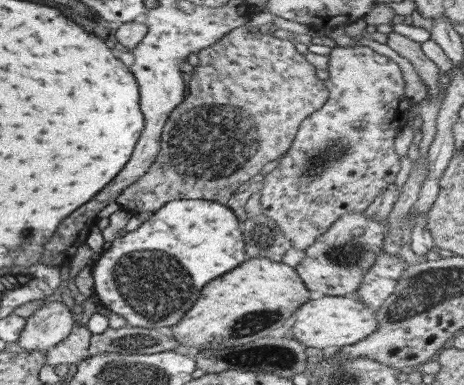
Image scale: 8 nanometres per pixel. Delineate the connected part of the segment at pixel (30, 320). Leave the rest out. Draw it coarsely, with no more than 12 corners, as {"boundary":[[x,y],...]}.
{"boundary":[[51,301],[26,319],[17,346],[46,352],[69,335],[72,309]]}

